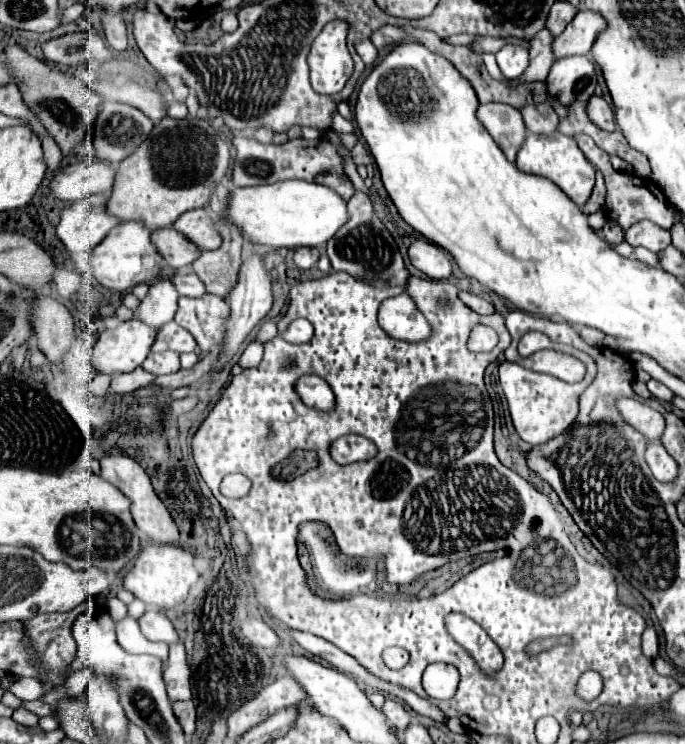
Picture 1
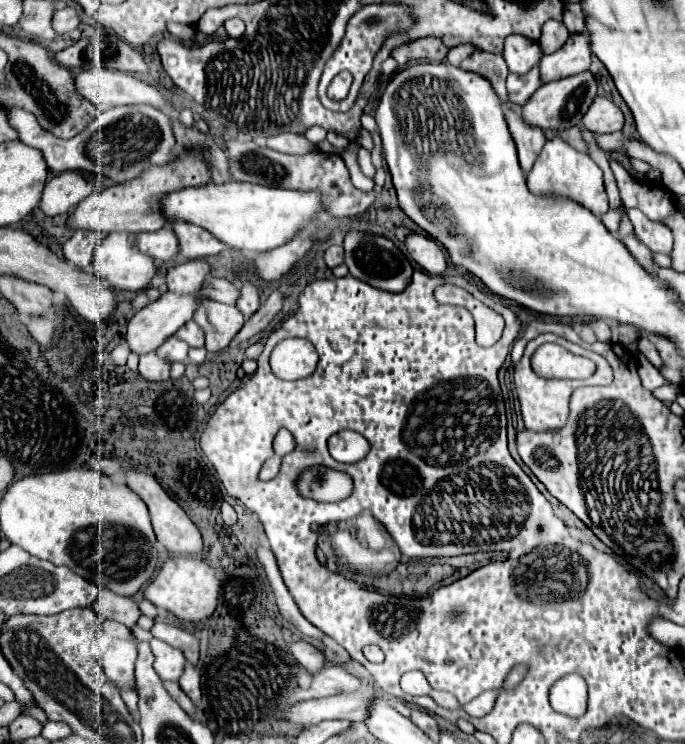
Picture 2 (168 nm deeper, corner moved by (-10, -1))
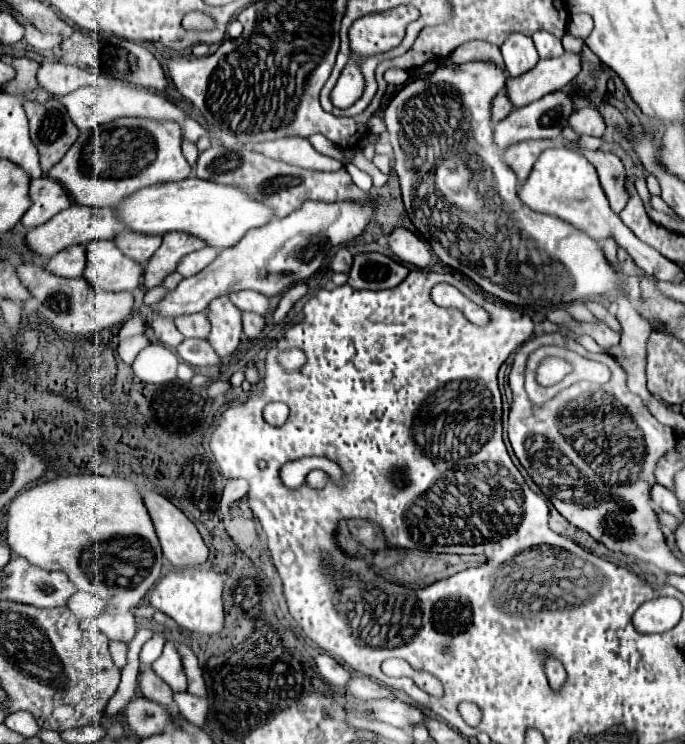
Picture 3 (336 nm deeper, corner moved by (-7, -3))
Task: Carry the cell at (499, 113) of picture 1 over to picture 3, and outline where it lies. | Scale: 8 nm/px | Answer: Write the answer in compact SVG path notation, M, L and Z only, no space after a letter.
M537 139L537 141L521 141L517 145L511 145L509 149L505 149L503 153L503 159L505 163L515 171L519 183L523 183L531 169L533 169L533 163L537 161L537 157L541 155L541 151L545 151L547 147L553 147L555 143L549 141L549 139Z

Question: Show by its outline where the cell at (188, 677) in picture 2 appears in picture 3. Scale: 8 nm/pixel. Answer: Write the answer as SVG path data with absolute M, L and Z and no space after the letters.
M189 691L175 693L175 703L179 707L179 713L191 721L193 725L203 725L207 717L207 699L191 695Z

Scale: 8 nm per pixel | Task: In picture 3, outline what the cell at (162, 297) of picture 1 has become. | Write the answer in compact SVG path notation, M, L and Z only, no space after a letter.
M205 247L201 251L195 251L195 253L189 253L187 257L183 257L175 271L183 277L193 277L201 269L205 269L215 257L217 257L217 249L215 247Z

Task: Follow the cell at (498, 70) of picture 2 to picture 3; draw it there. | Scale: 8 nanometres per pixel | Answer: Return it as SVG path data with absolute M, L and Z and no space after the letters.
M469 41L465 45L459 45L453 53L451 53L453 63L471 63L471 61L489 61L495 63L499 69L505 71L503 57L497 45L491 45L487 41Z

